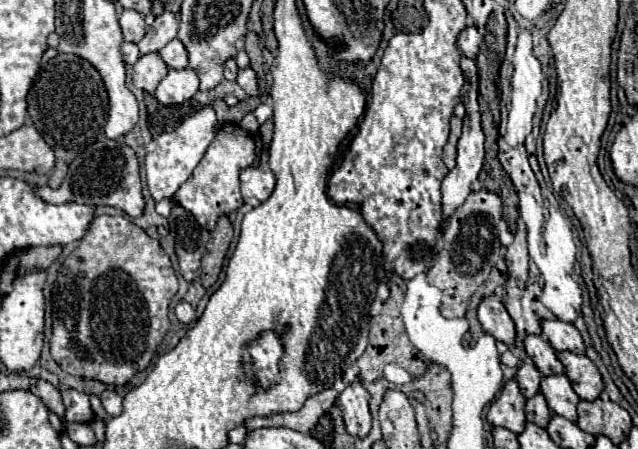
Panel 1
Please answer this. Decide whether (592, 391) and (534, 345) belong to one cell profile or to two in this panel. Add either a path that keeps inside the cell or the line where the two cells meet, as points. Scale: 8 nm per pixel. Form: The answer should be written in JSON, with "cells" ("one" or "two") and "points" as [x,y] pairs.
{"cells":"two","points":[[557,353],[558,360],[560,360],[560,362],[562,362],[562,364],[564,365],[565,374]]}

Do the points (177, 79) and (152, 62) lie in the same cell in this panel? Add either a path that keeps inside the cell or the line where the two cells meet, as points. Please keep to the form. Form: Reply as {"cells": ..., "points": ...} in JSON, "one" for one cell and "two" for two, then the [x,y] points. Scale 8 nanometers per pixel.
{"cells":"two","points":[[152,92],[155,91],[155,89],[158,87],[158,84],[160,84],[160,82],[168,75],[169,69]]}

